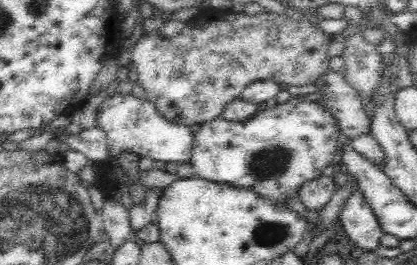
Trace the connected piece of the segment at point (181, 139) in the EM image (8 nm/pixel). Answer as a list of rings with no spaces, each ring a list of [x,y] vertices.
[[[119,91],[105,98],[97,107],[97,128],[105,132],[105,140],[110,155],[101,164],[111,173],[124,174],[119,157],[123,153],[131,153],[139,159],[147,158],[165,163],[189,163],[192,157],[192,141],[194,128],[179,125],[165,119],[154,103],[141,100],[133,94],[122,94]]]

